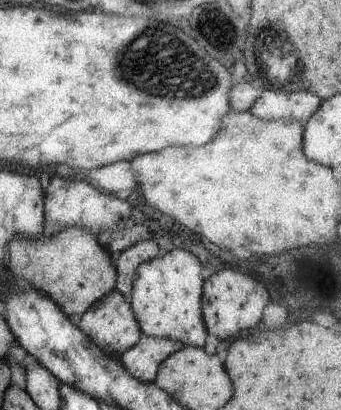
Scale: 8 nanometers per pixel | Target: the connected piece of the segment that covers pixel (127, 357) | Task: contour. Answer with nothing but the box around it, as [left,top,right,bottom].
[119,334,183,383]

